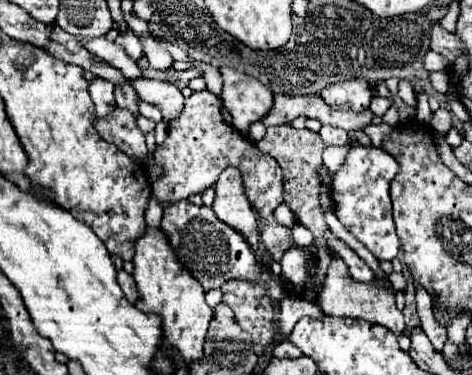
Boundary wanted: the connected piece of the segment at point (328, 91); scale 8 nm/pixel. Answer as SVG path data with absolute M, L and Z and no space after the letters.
M347 80L339 84L331 84L321 90L323 100L333 110L367 110L371 102L371 90L365 80Z

